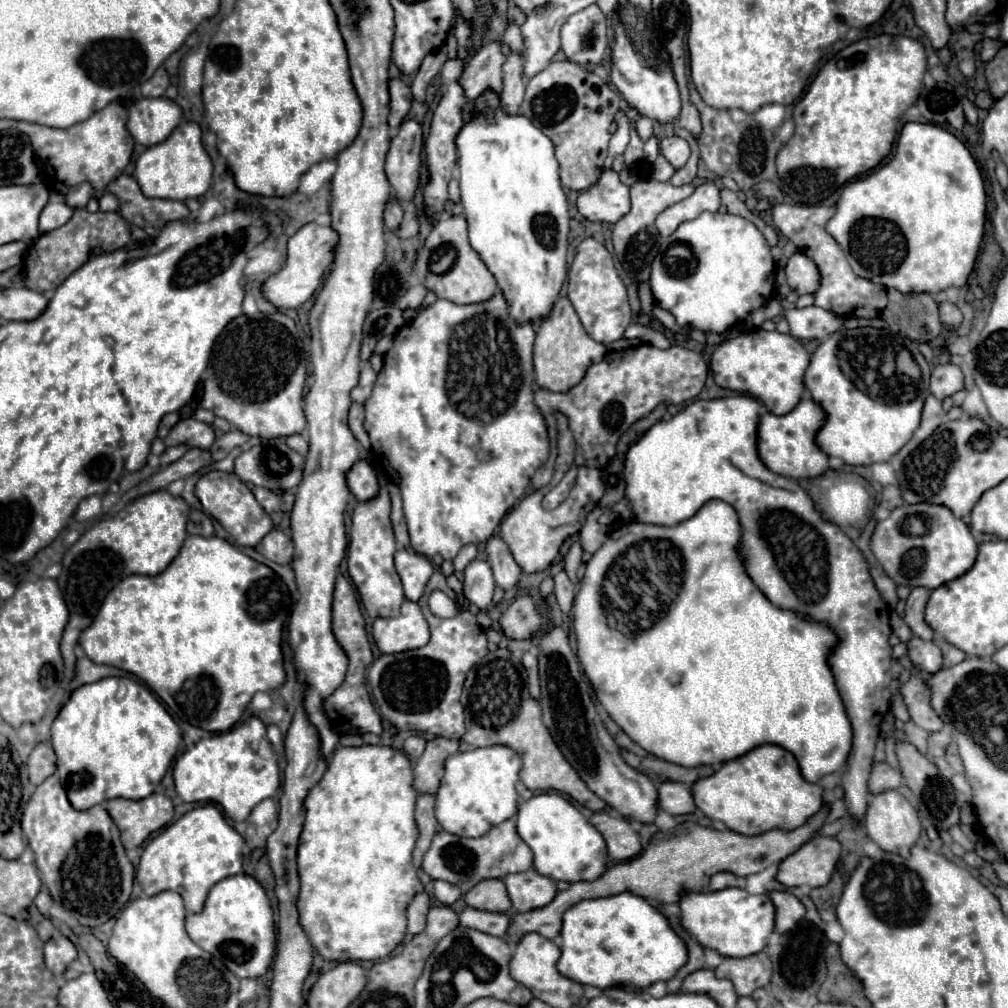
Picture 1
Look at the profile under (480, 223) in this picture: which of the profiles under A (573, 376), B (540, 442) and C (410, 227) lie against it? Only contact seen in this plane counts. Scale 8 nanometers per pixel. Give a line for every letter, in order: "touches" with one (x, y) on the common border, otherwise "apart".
A: touches (551, 307)
B: touches (509, 311)
C: apart

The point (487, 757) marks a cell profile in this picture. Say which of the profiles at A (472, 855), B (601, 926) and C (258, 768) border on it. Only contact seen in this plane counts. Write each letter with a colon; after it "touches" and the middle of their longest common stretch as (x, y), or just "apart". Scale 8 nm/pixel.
A: touches (476, 836)
B: apart
C: apart

